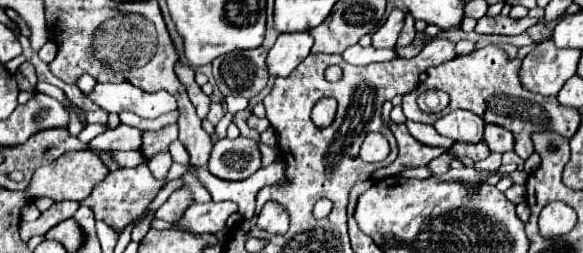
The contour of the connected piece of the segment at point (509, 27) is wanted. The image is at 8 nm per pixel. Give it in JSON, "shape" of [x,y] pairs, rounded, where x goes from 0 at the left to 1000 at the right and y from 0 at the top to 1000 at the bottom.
{"shape":[[[825,67],[818,83],[815,123],[818,130],[856,130],[856,138],[894,138],[904,107],[918,99],[921,75],[897,67],[897,75],[877,75],[877,67]]]}

